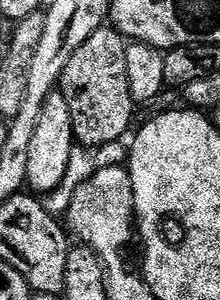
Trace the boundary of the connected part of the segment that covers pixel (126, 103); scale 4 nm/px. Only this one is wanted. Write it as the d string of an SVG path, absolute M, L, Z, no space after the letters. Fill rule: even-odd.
M106 24L83 40L75 56L67 60L67 68L63 68L59 93L67 100L67 108L71 108L73 136L82 147L111 144L130 133L135 103L127 84L126 45L127 39L112 25Z

